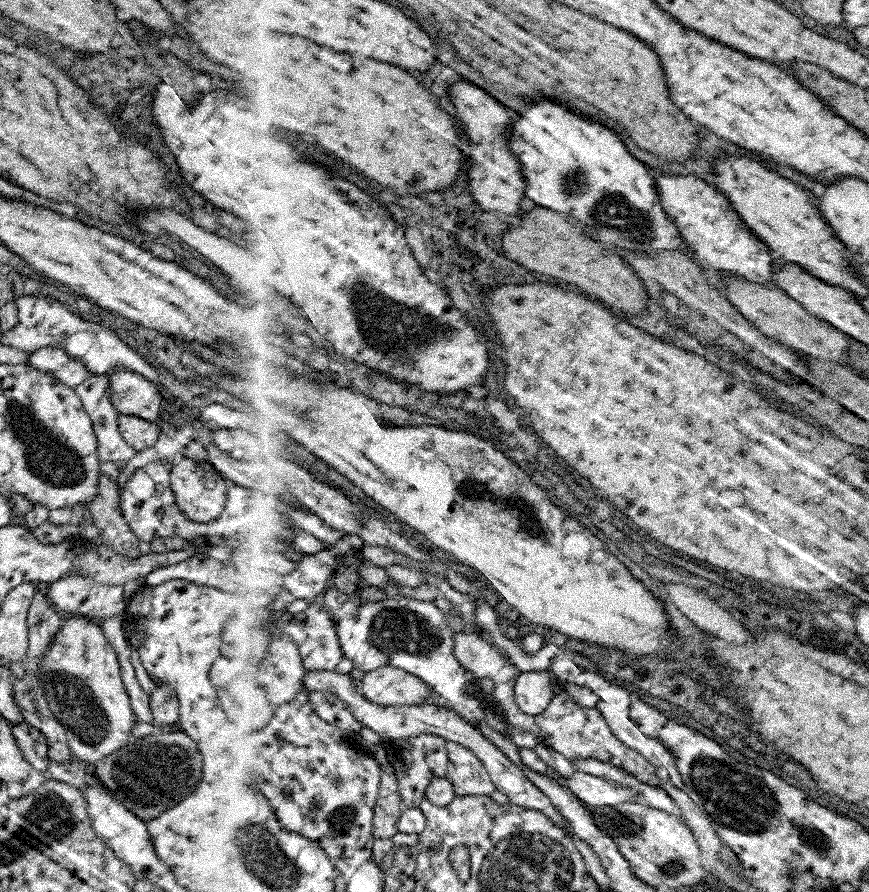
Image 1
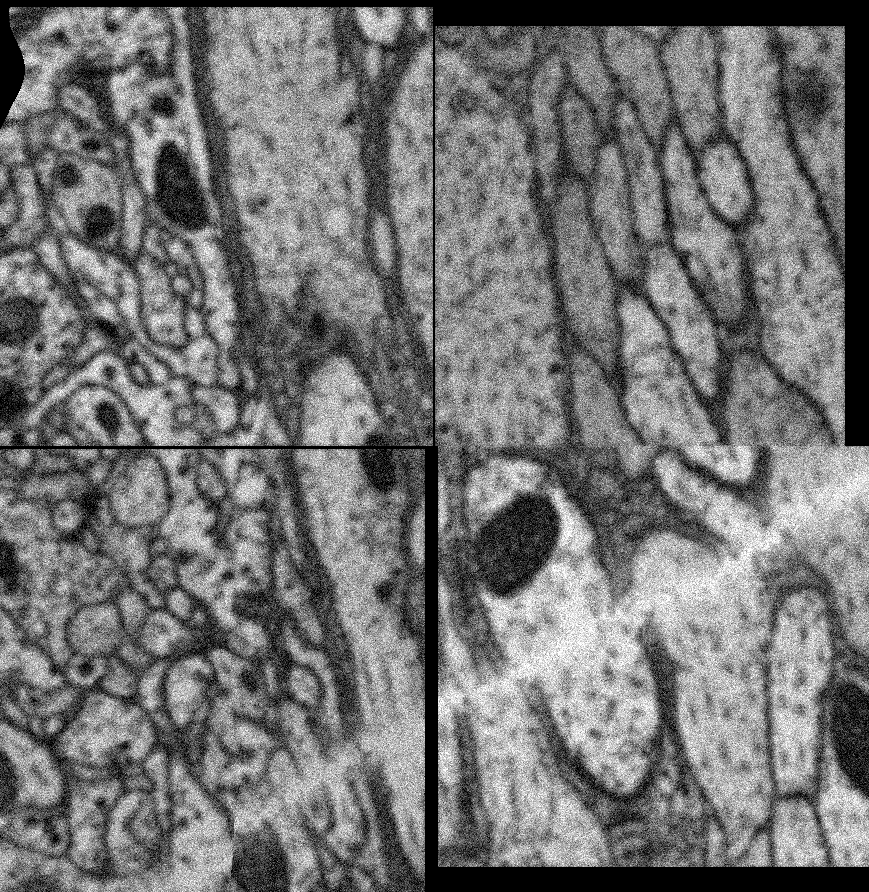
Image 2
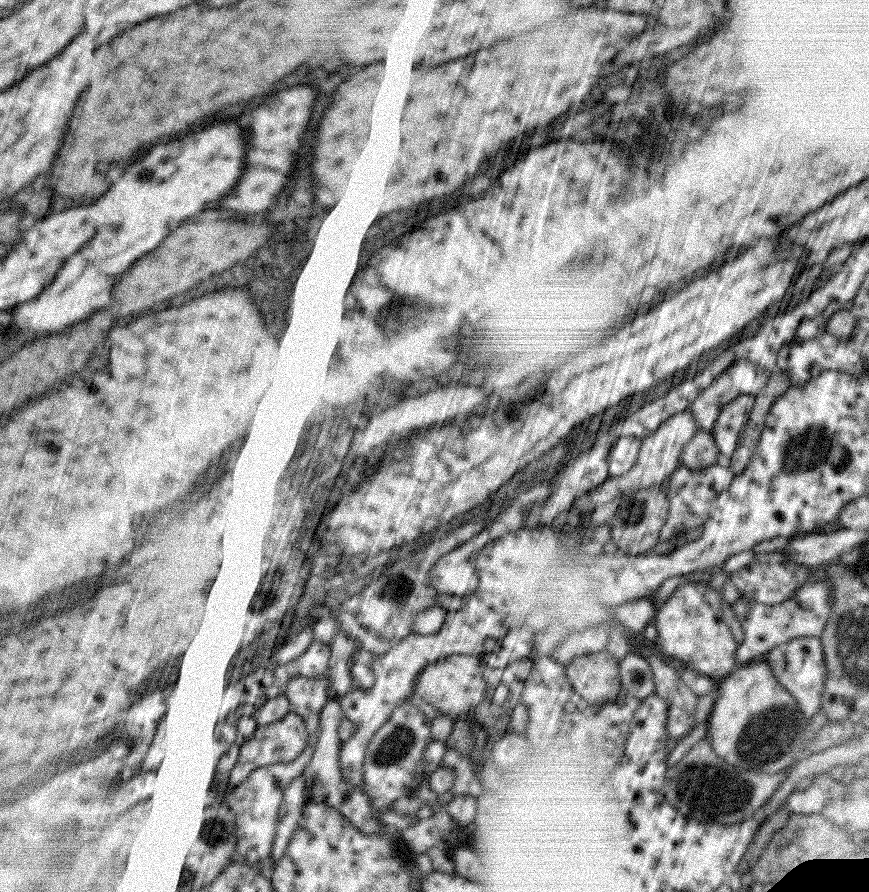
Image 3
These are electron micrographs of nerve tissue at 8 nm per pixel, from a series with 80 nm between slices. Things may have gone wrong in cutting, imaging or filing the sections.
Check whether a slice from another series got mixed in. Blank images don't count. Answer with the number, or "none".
none

